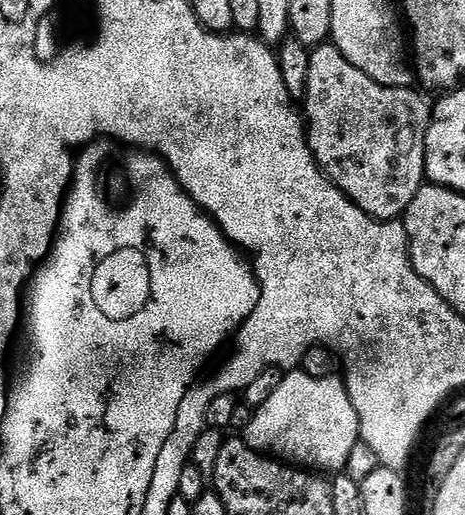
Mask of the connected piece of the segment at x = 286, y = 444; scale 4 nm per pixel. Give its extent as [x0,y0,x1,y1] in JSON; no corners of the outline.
[244,368,360,472]

